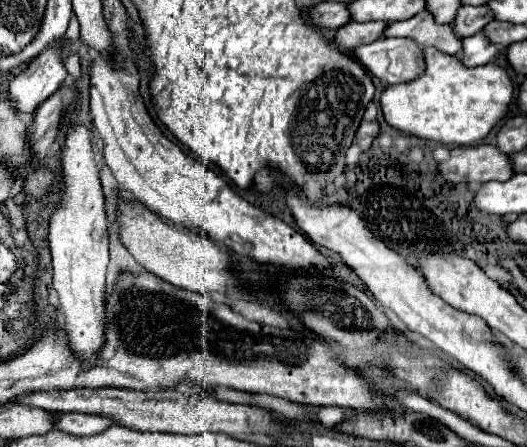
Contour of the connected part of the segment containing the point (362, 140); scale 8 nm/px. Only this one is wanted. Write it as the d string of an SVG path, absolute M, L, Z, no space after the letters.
M362 121L360 123L360 127L358 127L358 131L356 131L356 143L358 143L358 147L362 149L362 151L368 151L370 149L370 145L372 145L372 141L376 139L376 135L378 135L378 123L368 123L368 121Z

